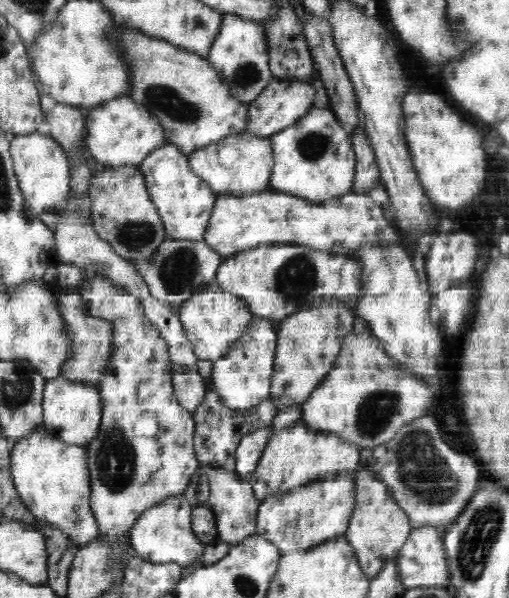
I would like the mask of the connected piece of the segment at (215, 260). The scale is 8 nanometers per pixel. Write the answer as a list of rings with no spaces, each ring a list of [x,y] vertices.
[[[166,237],[150,258],[140,262],[128,260],[146,281],[152,295],[166,303],[180,305],[199,291],[214,285],[216,273],[224,257],[214,251],[204,239],[170,239]]]

